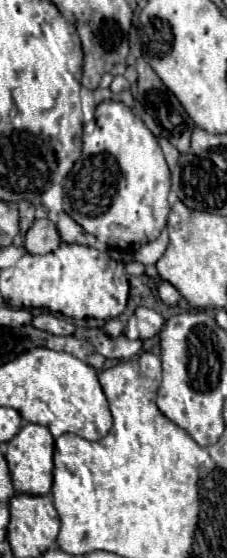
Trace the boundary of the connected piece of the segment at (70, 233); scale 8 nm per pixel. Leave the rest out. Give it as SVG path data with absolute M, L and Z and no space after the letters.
M61 212L57 218L57 230L59 230L59 236L63 242L77 242L77 244L87 242L89 246L95 244L95 238L85 234L85 230L75 220L71 220L65 212Z

